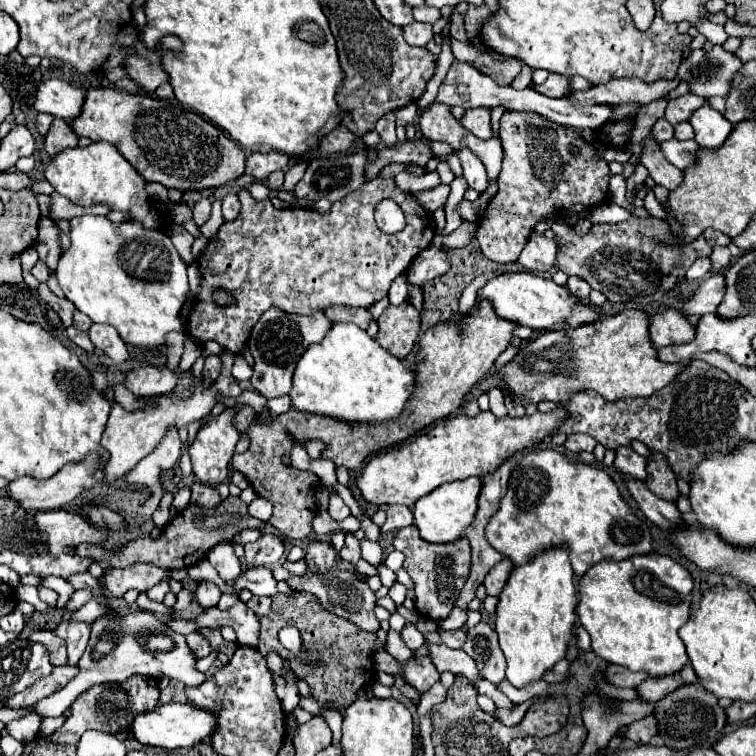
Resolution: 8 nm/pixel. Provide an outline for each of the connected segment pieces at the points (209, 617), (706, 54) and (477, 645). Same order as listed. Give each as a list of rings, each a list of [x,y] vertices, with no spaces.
[[[234,603],[228,611],[220,611],[220,609],[212,607],[190,621],[184,621],[184,619],[182,621],[180,619],[168,621],[168,627],[182,633],[182,635],[188,635],[188,633],[202,629],[202,627],[214,627],[214,625],[220,625],[220,627],[230,625],[236,631],[240,645],[248,645],[248,647],[258,645],[260,621],[254,615],[254,611],[250,611],[246,607],[246,603]]]
[[[720,45],[712,51],[694,49],[680,65],[678,79],[686,79],[690,91],[700,97],[726,97],[732,75],[740,71],[742,61],[726,53]]]
[[[478,623],[476,627],[468,629],[468,639],[462,647],[484,673],[490,683],[500,683],[504,679],[504,655],[500,653],[496,631],[488,623]]]

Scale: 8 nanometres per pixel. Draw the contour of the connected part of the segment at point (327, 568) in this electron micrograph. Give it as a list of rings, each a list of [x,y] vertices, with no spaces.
[[[324,539],[324,541],[310,541],[308,547],[306,547],[304,561],[306,561],[306,573],[300,575],[300,577],[286,579],[290,589],[314,595],[326,611],[356,623],[364,631],[378,631],[380,625],[378,625],[378,619],[374,615],[376,593],[368,587],[366,581],[360,581],[356,577],[354,569],[342,571],[338,567],[338,563],[336,563],[336,549],[328,543],[328,539]]]

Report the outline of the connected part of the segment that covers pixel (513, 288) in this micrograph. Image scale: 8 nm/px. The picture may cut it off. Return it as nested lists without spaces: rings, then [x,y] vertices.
[[[502,273],[500,277],[494,277],[478,293],[478,301],[482,299],[488,299],[500,317],[514,321],[518,325],[526,325],[536,331],[554,329],[558,327],[558,323],[564,323],[570,329],[576,329],[580,325],[596,323],[602,319],[602,315],[590,309],[590,305],[578,303],[572,297],[572,293],[568,293],[566,287],[560,287],[552,279],[542,279],[532,273]]]

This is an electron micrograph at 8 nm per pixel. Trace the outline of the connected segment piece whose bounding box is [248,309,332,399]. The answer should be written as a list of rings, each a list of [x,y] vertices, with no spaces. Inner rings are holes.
[[[268,309],[262,313],[260,321],[254,325],[250,335],[250,353],[254,357],[254,375],[250,385],[254,391],[264,395],[266,399],[288,395],[292,387],[292,369],[296,361],[302,357],[308,345],[320,341],[324,333],[330,329],[330,321],[324,313],[314,313],[312,317],[292,317],[290,313],[280,313],[280,309]]]

